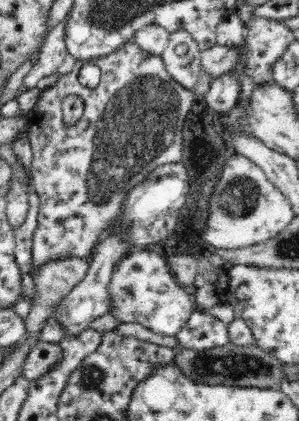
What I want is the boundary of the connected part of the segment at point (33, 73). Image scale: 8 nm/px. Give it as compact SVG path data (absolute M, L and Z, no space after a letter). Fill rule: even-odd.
M65 22L55 26L44 38L39 54L37 54L38 60L25 76L25 89L36 87L45 76L56 74L65 61L68 52L64 42L64 24Z

